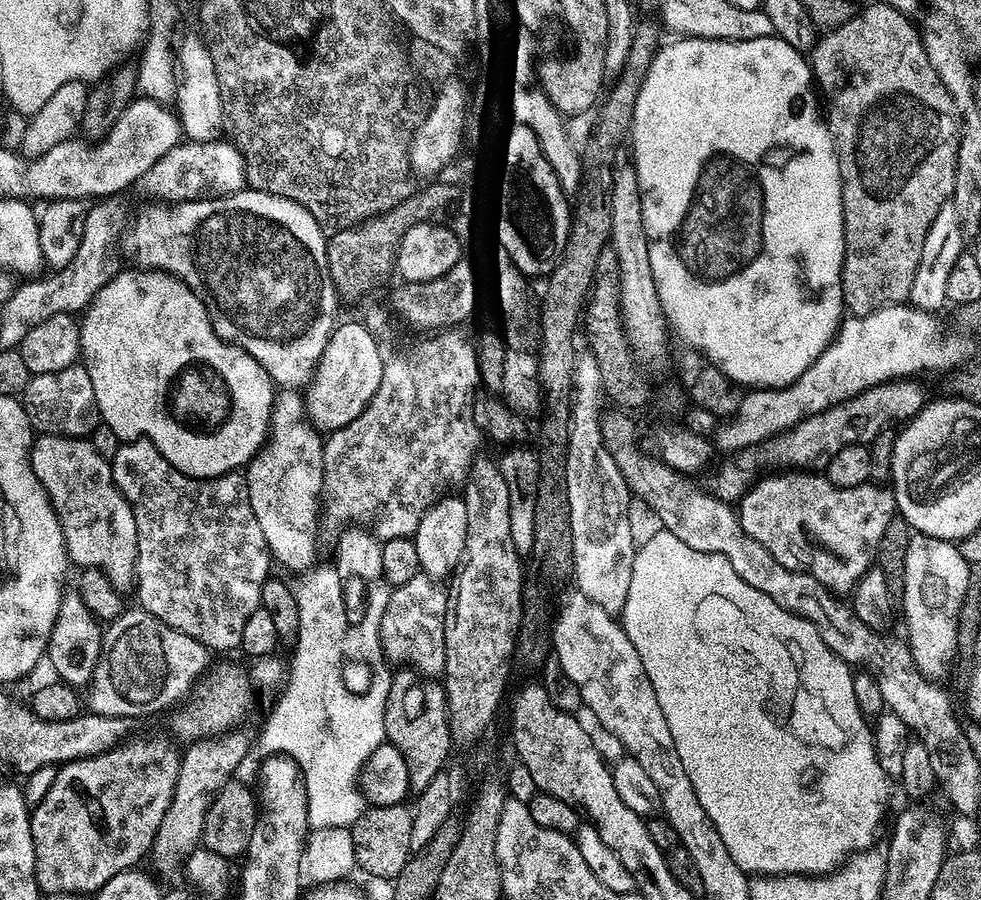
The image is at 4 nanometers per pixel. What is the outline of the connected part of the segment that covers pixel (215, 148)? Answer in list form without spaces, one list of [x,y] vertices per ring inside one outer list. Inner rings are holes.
[[[223,139],[181,142],[146,170],[142,184],[148,187],[148,192],[152,195],[149,197],[160,202],[214,200],[217,196],[232,196],[246,184],[244,159],[240,157],[235,144]]]

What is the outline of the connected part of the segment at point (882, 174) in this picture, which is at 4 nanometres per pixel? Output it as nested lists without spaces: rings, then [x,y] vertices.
[[[886,2],[868,4],[861,7],[855,16],[842,26],[825,31],[817,39],[810,52],[812,75],[819,91],[822,93],[823,103],[826,105],[826,123],[832,141],[836,147],[838,170],[844,168],[842,182],[842,222],[844,223],[844,261],[842,262],[842,294],[844,295],[845,309],[854,316],[869,316],[878,310],[888,308],[891,304],[902,304],[909,299],[911,287],[914,283],[914,274],[917,273],[921,261],[923,242],[926,234],[934,223],[934,218],[942,208],[942,204],[952,199],[952,191],[956,185],[956,167],[958,166],[958,146],[960,145],[961,116],[955,99],[950,90],[943,84],[937,74],[927,50],[924,46],[921,33],[916,33],[914,25],[908,21],[905,13],[890,7]]]

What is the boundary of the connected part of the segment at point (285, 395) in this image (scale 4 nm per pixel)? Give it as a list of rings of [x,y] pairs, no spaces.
[[[284,390],[275,397],[264,447],[248,461],[247,472],[248,501],[262,528],[269,557],[295,574],[307,572],[318,560],[316,535],[320,532],[324,491],[324,440],[308,419],[299,391]]]

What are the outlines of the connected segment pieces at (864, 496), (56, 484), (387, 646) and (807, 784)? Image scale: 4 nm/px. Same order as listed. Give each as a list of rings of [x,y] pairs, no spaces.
[[[790,470],[790,478],[786,480],[786,520],[770,520],[768,530],[750,530],[750,538],[754,538],[754,542],[762,542],[762,546],[766,546],[766,550],[770,550],[770,554],[774,554],[774,558],[792,572],[810,574],[834,593],[851,593],[862,574],[873,567],[878,542],[882,542],[886,526],[894,519],[895,501],[888,498],[882,506],[876,489],[877,485],[872,482],[853,488],[839,488],[828,481],[827,475],[812,470]]]
[[[40,434],[32,441],[30,449],[30,463],[32,473],[46,490],[48,500],[56,511],[60,529],[64,535],[64,551],[67,552],[69,561],[80,568],[97,568],[114,582],[116,589],[121,594],[127,593],[133,587],[136,571],[136,527],[134,516],[124,495],[112,477],[112,466],[107,455],[103,456],[92,445],[93,441],[78,436],[50,436]]]
[[[419,574],[410,578],[410,582],[395,585],[389,591],[380,623],[380,645],[385,657],[393,665],[413,668],[425,678],[444,675],[444,629],[450,616],[450,592],[440,584],[443,583],[433,577]]]
[[[657,530],[645,544],[637,547],[634,566],[630,570],[630,588],[626,590],[624,610],[618,619],[638,652],[642,670],[654,690],[654,698],[662,708],[662,718],[666,718],[666,726],[670,728],[678,762],[682,762],[682,770],[686,772],[686,778],[690,778],[690,786],[694,788],[702,810],[710,818],[714,830],[718,830],[726,850],[730,850],[730,858],[734,858],[745,874],[756,878],[824,878],[835,873],[849,858],[863,854],[875,845],[872,843],[879,838],[880,827],[888,816],[894,780],[879,765],[873,729],[858,706],[858,698],[854,698],[853,669],[838,658],[826,642],[822,642],[822,634],[818,634],[809,620],[778,606],[770,594],[754,590],[750,582],[742,582],[742,578],[734,574],[734,566],[730,566],[722,554],[694,550],[694,546],[686,546],[682,538],[674,538],[674,534],[663,530]]]

